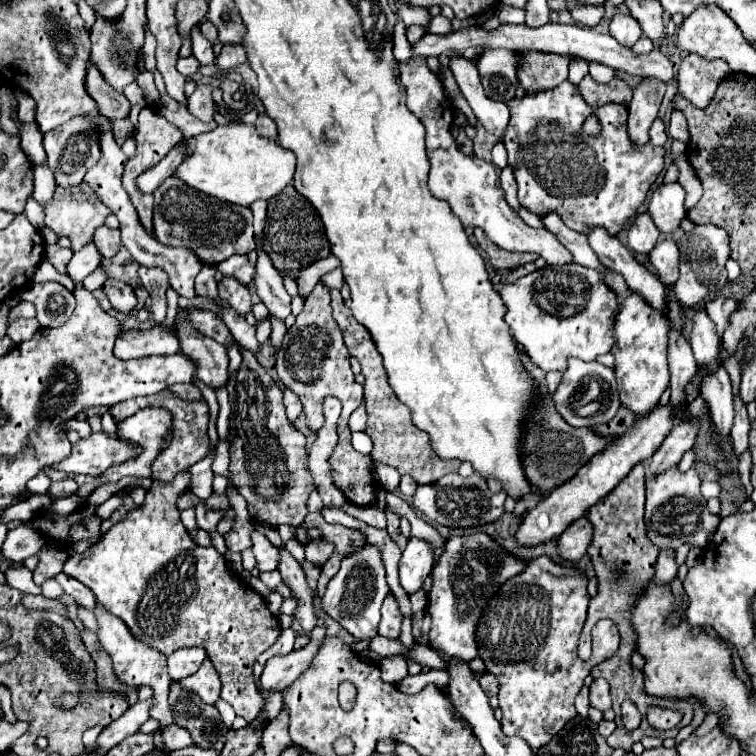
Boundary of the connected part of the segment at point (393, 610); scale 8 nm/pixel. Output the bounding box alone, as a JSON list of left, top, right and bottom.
[379,594,401,640]

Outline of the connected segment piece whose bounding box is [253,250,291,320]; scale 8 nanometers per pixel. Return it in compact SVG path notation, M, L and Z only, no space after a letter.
M257 250L257 254L259 254L259 260L255 270L255 280L253 280L257 294L271 314L285 320L291 314L291 296L283 288L283 278L273 268L269 256L263 250Z

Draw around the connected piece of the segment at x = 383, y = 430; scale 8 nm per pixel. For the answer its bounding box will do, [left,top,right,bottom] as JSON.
[331,290,461,484]

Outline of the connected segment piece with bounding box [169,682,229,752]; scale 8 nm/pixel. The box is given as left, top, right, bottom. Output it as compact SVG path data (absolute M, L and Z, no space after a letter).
M179 682L171 684L169 706L175 718L175 724L187 728L193 736L195 746L215 748L221 752L225 746L225 734L229 728L223 724L221 714L215 706L205 704L193 692L185 690Z

